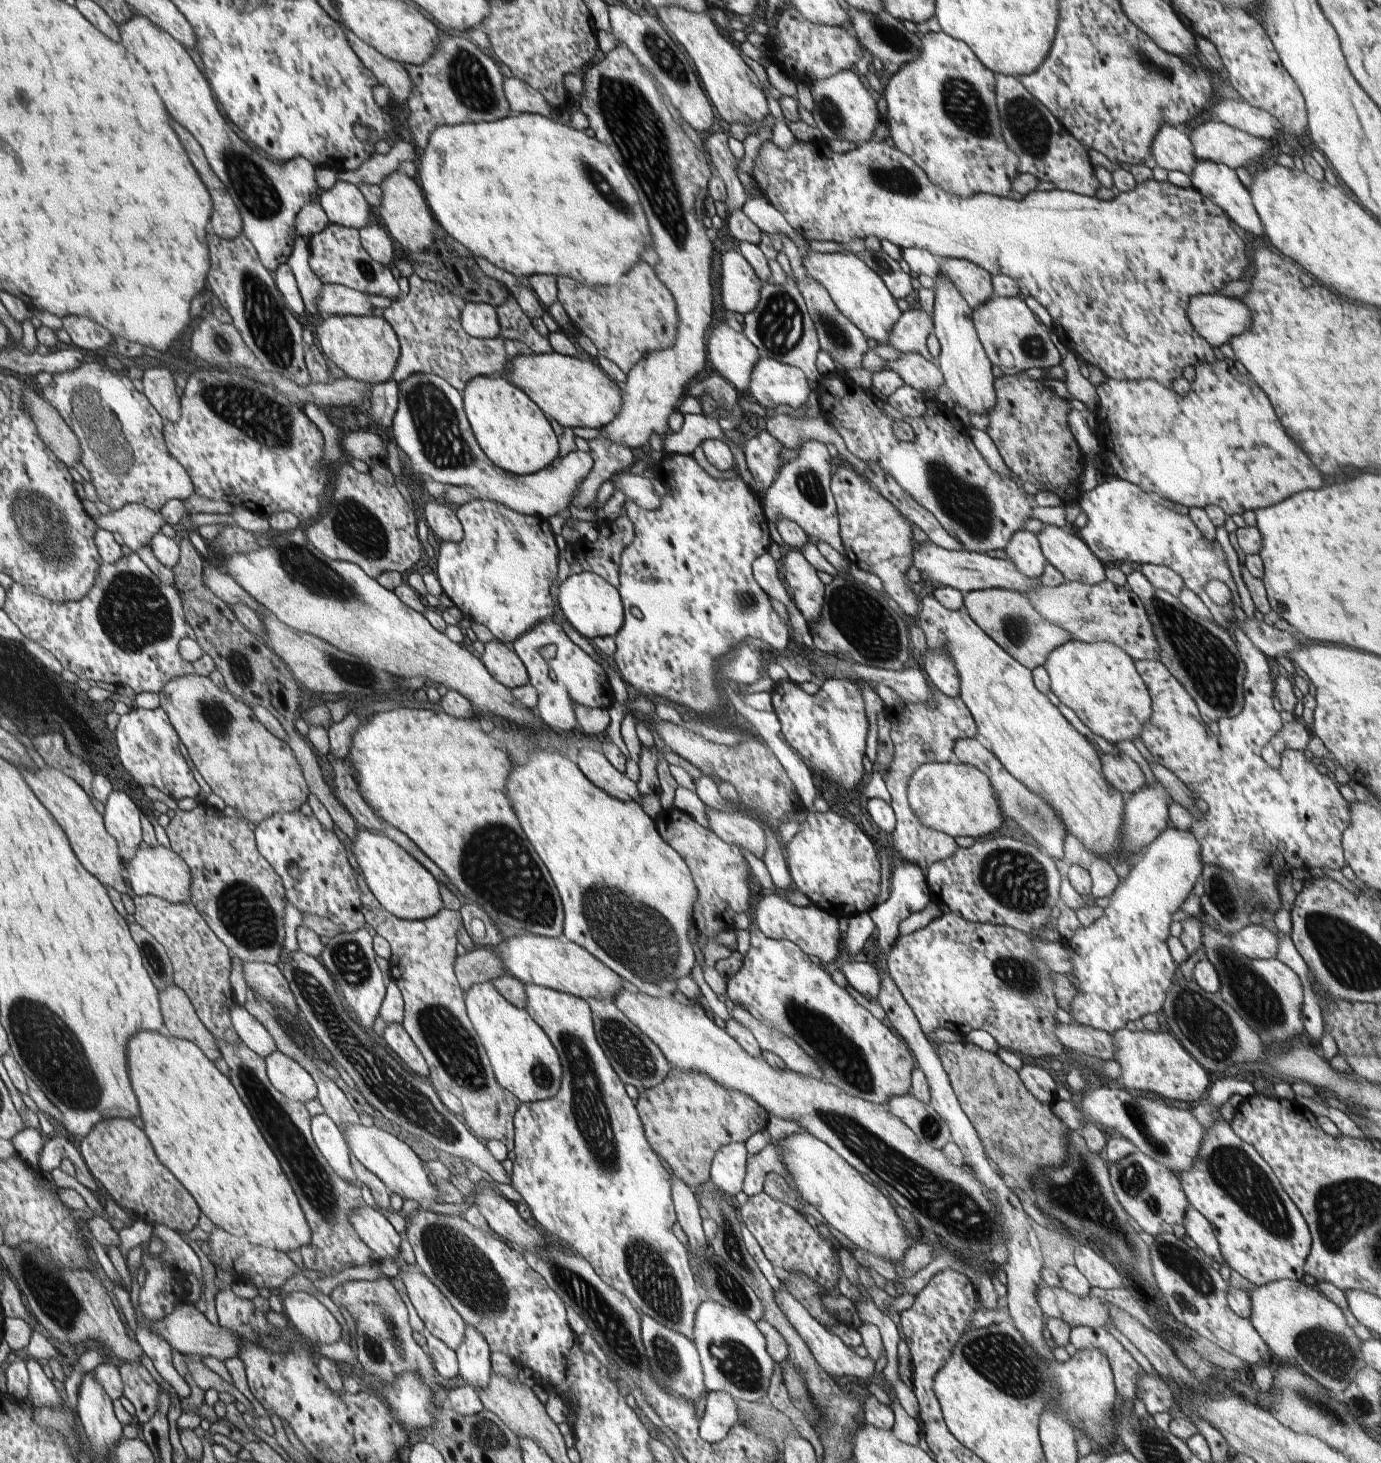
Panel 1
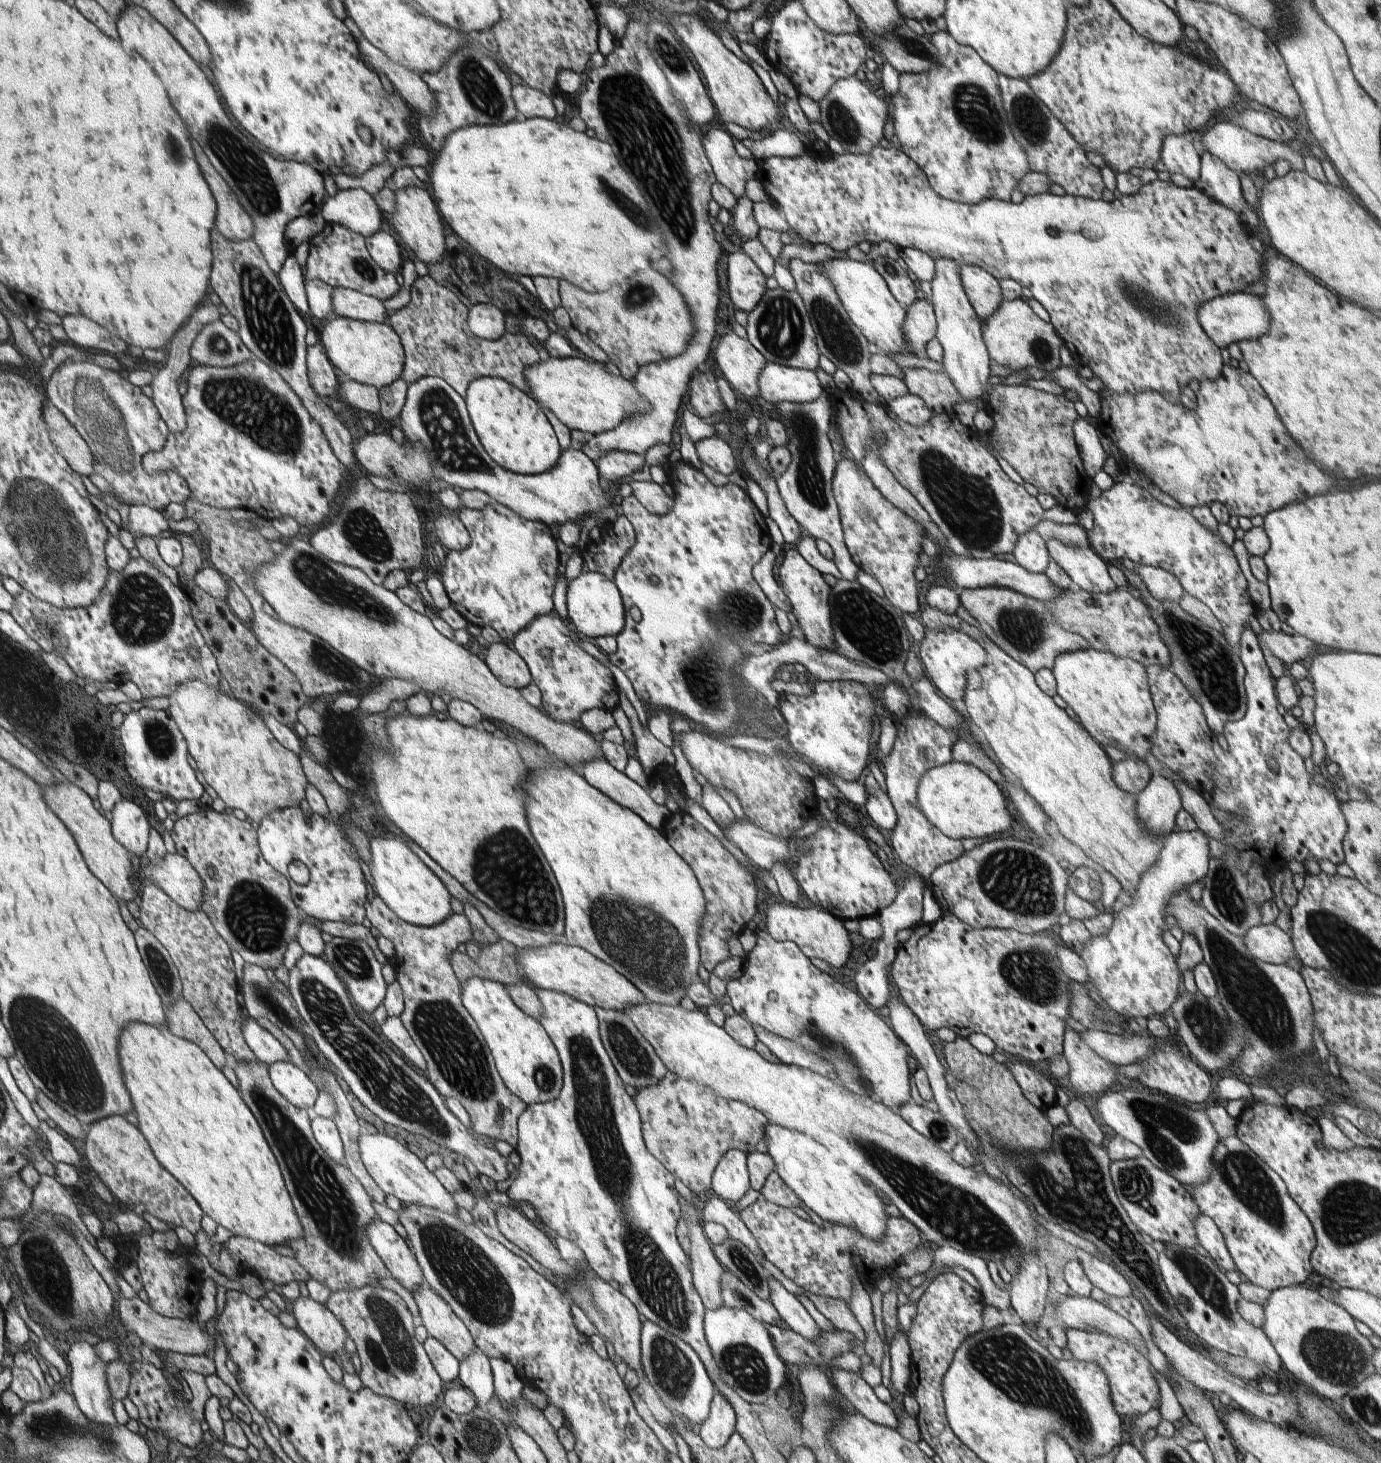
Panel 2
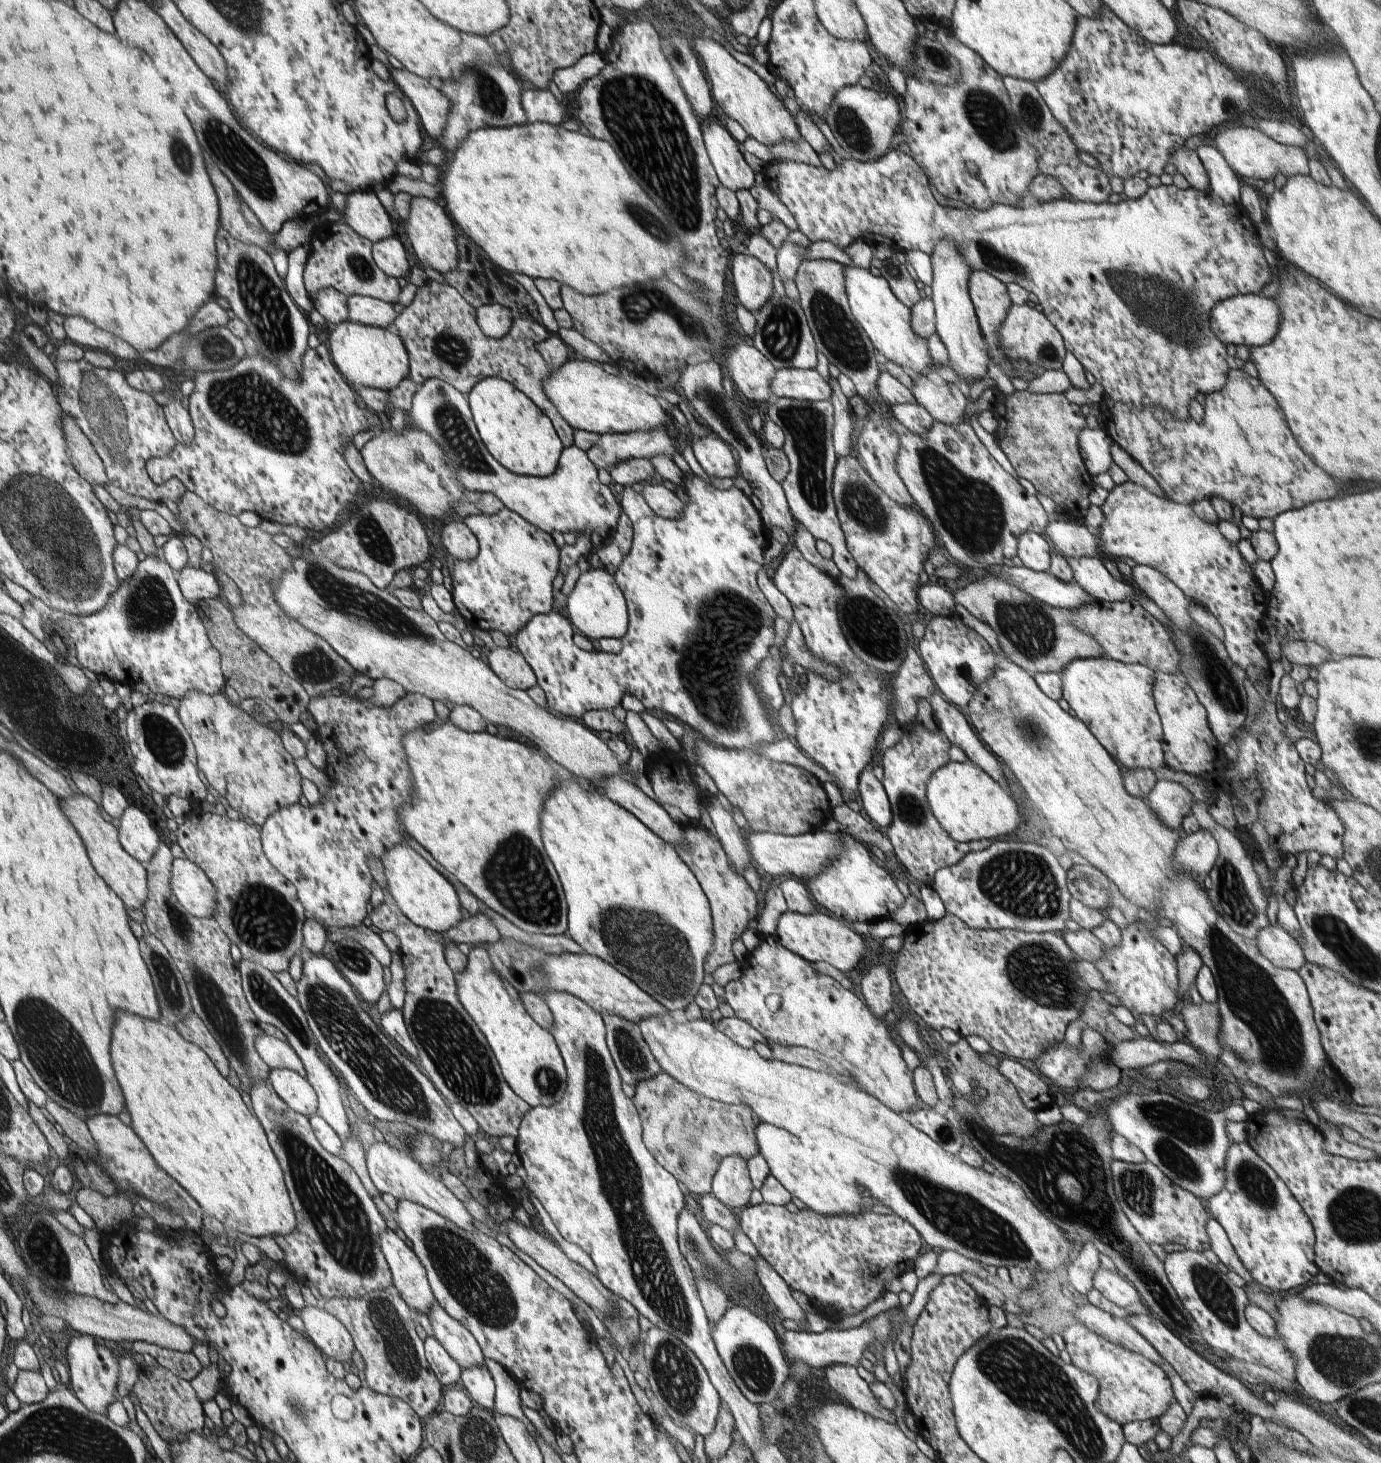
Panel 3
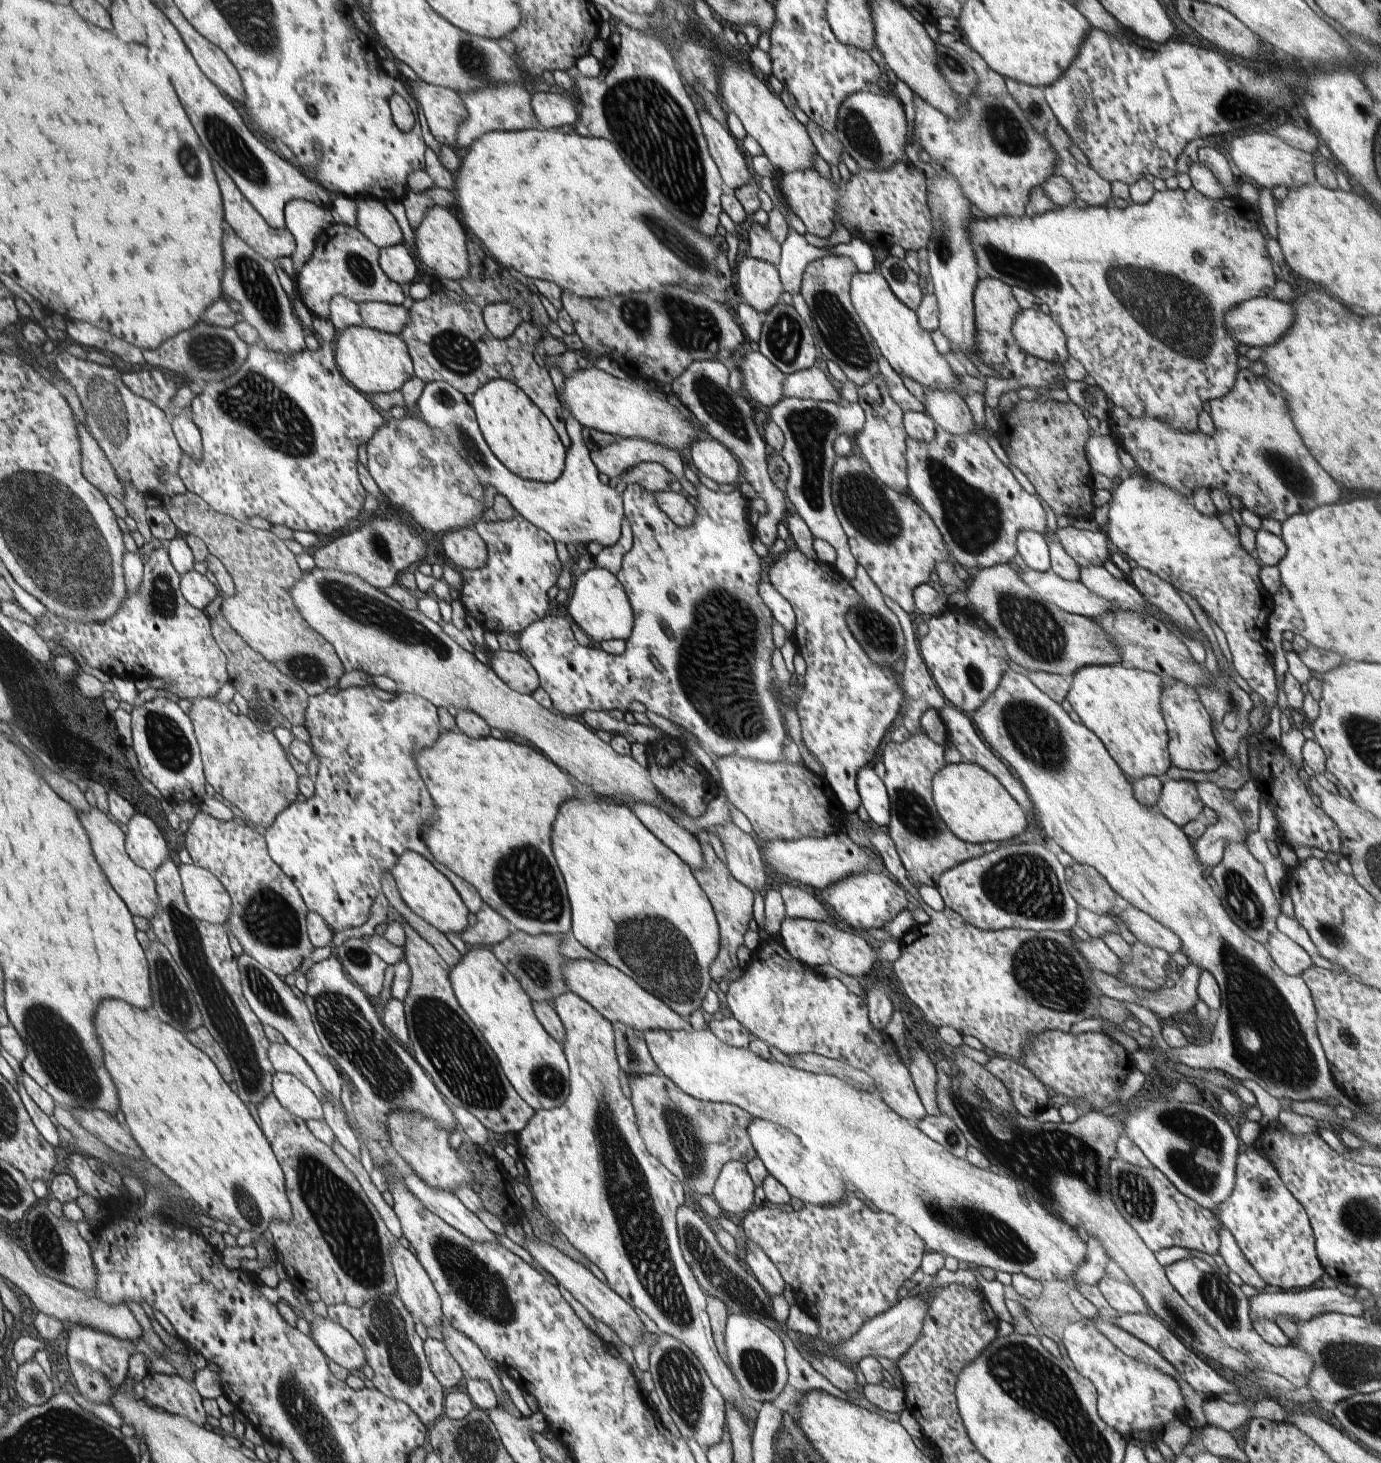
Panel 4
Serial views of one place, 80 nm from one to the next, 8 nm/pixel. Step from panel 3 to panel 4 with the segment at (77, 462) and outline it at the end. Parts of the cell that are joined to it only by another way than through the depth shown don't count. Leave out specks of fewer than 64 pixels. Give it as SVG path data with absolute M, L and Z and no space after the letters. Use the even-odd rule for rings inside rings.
M77 422L77 431L81 440L81 455L83 456L84 475L92 483L97 486L104 494L110 494L124 502L124 485L116 476L114 467L108 461L104 451L100 449L97 440L91 435L91 432Z

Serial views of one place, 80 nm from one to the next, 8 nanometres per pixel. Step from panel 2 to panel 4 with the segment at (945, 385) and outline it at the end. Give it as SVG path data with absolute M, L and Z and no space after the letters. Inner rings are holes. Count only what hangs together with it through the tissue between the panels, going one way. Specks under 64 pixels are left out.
M928 388L925 393L927 395L922 404L938 427L953 435L977 433L976 422L960 394L954 391L936 391L935 388Z

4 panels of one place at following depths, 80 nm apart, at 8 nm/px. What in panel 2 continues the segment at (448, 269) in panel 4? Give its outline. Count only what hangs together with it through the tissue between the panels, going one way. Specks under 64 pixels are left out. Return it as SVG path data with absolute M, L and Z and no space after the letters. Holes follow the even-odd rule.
M409 187L394 192L396 195L396 212L390 213L389 221L395 226L400 242L404 243L412 258L421 260L428 265L441 263L447 254L446 238L444 238L444 218L435 200L430 198L426 189Z

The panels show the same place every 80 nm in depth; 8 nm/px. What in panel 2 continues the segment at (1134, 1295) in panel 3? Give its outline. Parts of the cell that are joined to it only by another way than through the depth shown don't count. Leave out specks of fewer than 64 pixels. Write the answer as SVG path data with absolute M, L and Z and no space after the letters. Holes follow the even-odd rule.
M1082 1249L1077 1250L1077 1258L1084 1267L1085 1276L1096 1288L1110 1296L1137 1295L1132 1283L1114 1265L1106 1264Z

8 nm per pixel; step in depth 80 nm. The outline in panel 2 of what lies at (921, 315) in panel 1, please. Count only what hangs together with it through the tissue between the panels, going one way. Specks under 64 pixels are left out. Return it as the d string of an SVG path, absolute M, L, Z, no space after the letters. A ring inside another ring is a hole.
M916 299L907 310L903 331L911 352L920 358L926 357L926 343L937 331L933 304L926 299Z

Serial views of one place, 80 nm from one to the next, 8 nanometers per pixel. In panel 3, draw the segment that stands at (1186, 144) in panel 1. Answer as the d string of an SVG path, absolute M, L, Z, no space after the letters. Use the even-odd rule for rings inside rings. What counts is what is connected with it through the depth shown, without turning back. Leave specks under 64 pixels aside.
M1181 147L1173 151L1170 162L1176 165L1178 173L1187 178L1190 187L1208 192L1209 176L1196 151Z

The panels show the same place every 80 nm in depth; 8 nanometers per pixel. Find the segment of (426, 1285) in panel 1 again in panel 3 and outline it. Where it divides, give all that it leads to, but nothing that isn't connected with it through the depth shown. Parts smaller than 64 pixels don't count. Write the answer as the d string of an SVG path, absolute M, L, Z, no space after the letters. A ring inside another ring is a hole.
M436 1302L426 1315L431 1320L434 1337L462 1369L486 1366L480 1345L460 1321L451 1317Z

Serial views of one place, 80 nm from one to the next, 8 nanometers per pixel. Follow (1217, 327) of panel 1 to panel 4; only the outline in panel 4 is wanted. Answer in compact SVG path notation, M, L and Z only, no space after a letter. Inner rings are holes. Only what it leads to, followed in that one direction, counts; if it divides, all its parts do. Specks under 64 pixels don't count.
M1271 295L1244 301L1234 309L1230 309L1223 317L1229 330L1229 335L1236 339L1238 344L1247 344L1250 347L1267 347L1278 342L1294 324L1295 308L1292 303L1280 301Z

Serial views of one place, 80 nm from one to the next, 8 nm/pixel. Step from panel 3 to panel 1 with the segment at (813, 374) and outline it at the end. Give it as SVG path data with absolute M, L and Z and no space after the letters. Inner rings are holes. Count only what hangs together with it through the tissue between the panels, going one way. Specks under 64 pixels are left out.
M761 356L752 371L749 391L764 408L798 410L814 390L800 368Z

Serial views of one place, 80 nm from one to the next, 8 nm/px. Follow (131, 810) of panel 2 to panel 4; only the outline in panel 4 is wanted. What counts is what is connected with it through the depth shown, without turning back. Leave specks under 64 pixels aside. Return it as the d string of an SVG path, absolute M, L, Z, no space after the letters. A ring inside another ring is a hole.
M136 813L131 818L127 834L127 850L131 858L152 874L168 861L168 846L154 821Z

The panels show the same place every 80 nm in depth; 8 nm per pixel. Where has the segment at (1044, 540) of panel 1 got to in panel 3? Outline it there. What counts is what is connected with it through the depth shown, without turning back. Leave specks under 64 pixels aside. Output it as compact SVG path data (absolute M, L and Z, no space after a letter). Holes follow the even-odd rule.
M1067 554L1067 561L1073 570L1073 578L1078 584L1098 601L1118 601L1135 598L1134 589L1127 579L1116 580L1104 567L1102 557L1072 558Z

